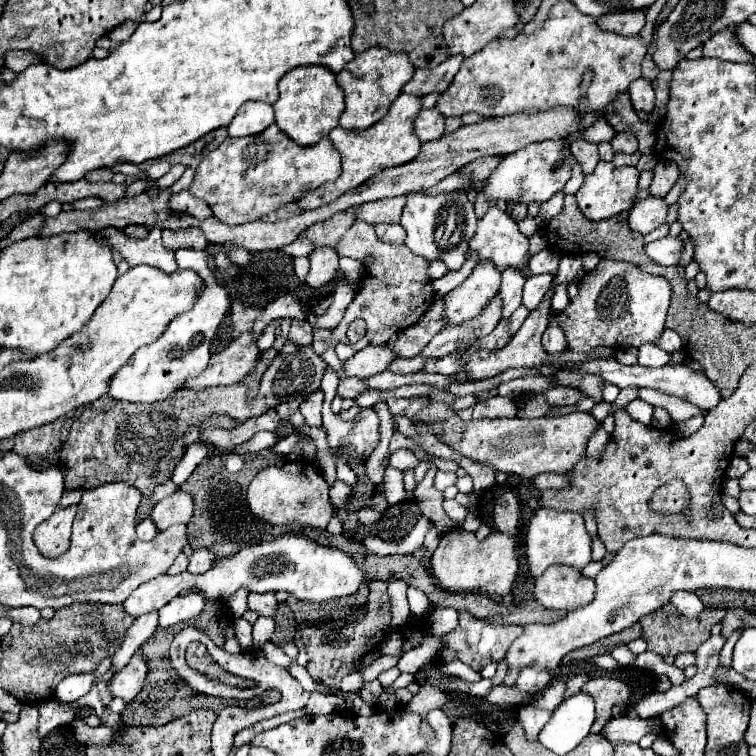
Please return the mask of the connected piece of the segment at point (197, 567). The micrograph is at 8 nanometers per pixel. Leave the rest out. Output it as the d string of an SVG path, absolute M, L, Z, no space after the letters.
M198 548L190 556L188 570L192 574L202 574L202 572L206 572L212 566L212 560L214 560L214 552L210 548Z

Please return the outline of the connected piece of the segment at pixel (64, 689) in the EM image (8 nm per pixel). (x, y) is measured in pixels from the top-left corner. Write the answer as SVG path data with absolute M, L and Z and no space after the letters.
M94 672L70 674L70 676L66 676L66 678L58 684L54 698L58 698L60 702L78 700L78 698L82 698L82 696L86 696L86 694L90 692L92 684L94 684Z

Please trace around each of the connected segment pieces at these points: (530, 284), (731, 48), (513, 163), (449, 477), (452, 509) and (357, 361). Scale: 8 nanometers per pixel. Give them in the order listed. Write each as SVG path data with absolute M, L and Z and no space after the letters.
M538 274L538 276L530 276L530 278L526 278L522 304L524 304L526 308L534 310L534 308L540 304L540 300L544 298L544 294L548 292L552 280L554 280L552 274Z
M722 30L714 34L708 42L704 42L704 58L720 58L728 62L744 62L754 64L754 56L750 56L744 48L738 48L738 42L734 36L730 36L730 30Z
M544 140L538 144L530 144L520 152L512 152L500 162L494 174L490 174L488 184L482 188L482 192L490 200L514 200L524 204L546 202L552 194L562 190L572 176L572 164L566 160L566 154L566 140Z
M438 470L434 477L434 486L438 490L444 490L444 488L448 488L450 484L454 484L456 482L456 474L453 472L444 472Z
M444 500L442 506L444 506L444 512L446 512L456 524L460 524L460 522L464 520L464 516L466 516L466 508L460 506L456 500Z
M386 346L364 348L344 362L342 374L344 374L344 378L366 378L372 374L380 374L388 368L388 364L394 358L396 356Z

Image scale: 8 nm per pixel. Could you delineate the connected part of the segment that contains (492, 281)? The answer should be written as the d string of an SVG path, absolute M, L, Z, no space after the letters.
M482 260L472 274L446 296L446 318L450 324L462 324L480 314L500 288L500 270L492 260Z

